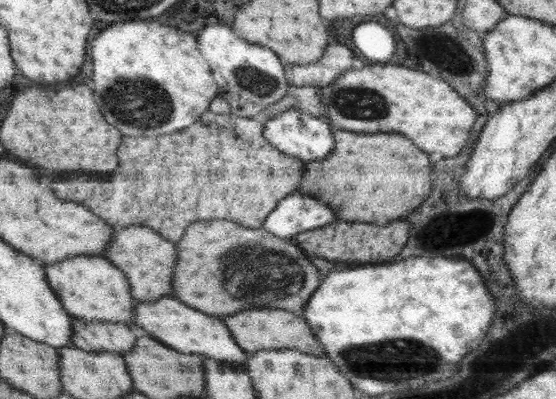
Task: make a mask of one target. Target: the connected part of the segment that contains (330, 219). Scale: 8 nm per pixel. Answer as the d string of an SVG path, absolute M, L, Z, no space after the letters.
M296 192L280 200L278 208L266 217L262 229L293 240L296 235L336 223L336 220L328 206Z

